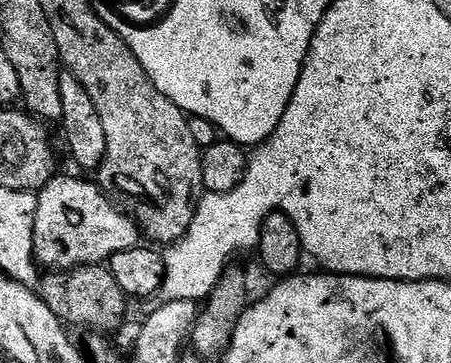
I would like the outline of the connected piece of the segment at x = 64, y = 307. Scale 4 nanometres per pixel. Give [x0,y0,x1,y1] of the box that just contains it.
[38,264,129,333]

